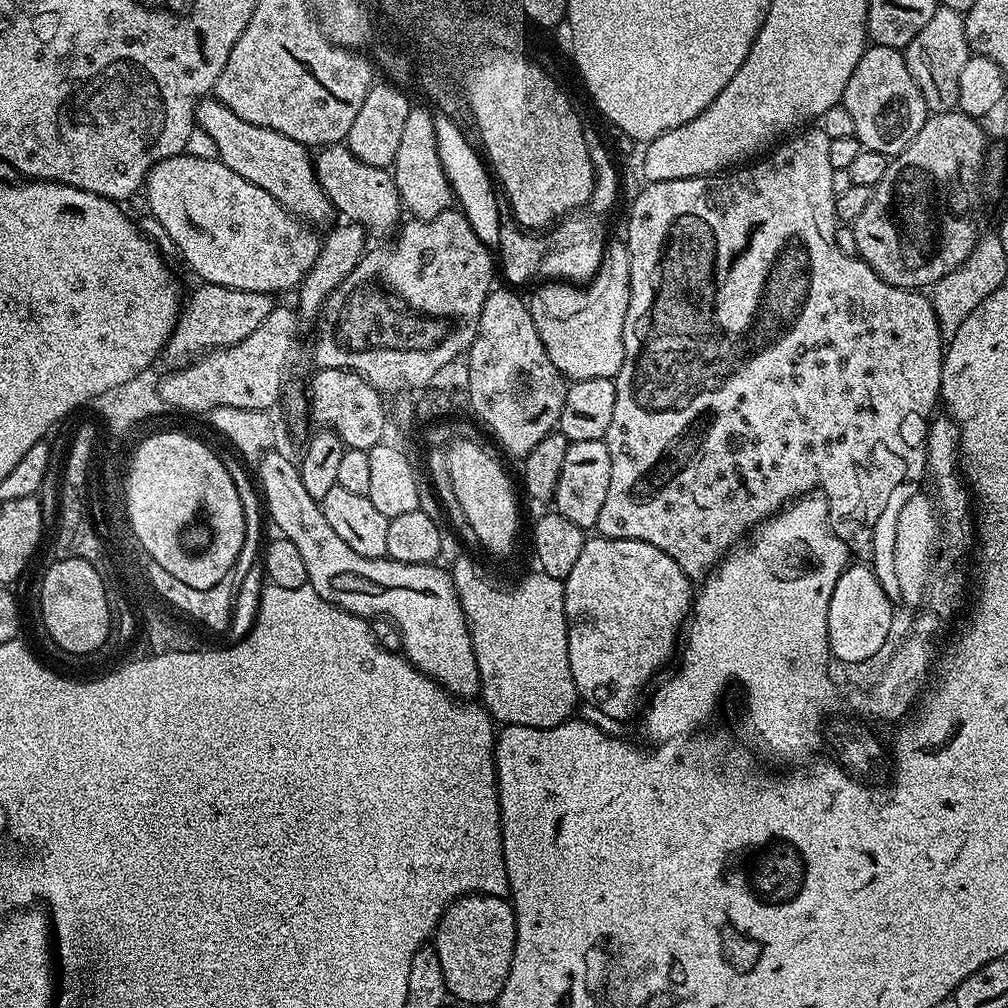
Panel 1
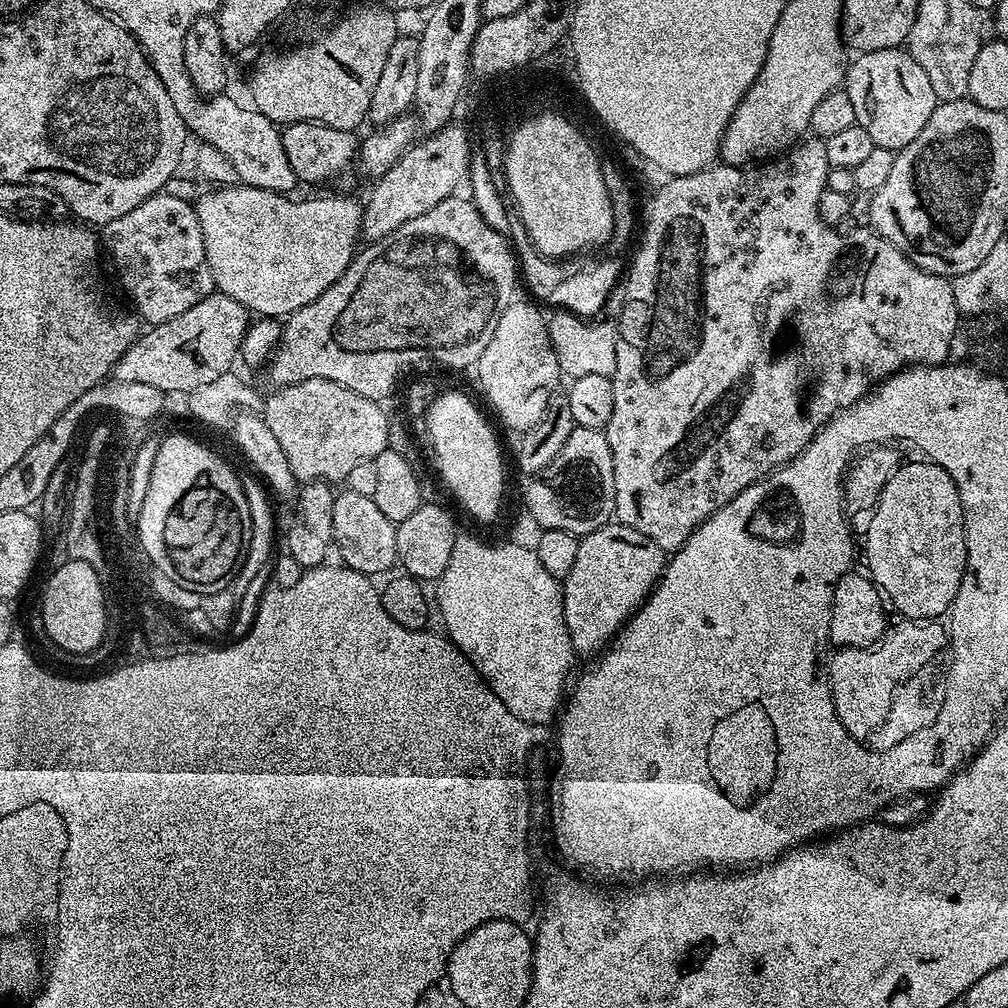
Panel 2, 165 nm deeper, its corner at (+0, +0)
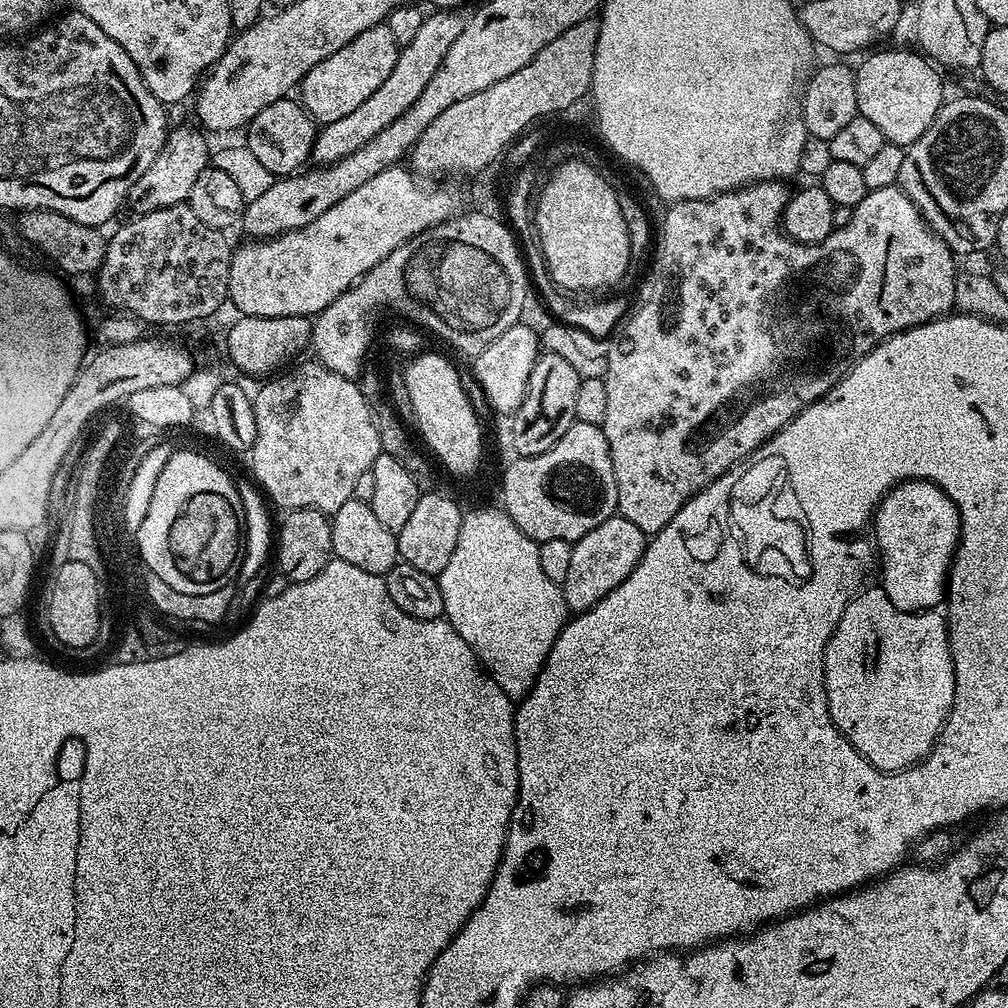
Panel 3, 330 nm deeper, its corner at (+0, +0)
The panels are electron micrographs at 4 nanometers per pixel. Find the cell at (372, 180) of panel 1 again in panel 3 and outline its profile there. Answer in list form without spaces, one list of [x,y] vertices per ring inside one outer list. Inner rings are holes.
[[[285,98],[266,106],[266,110],[262,110],[246,126],[248,148],[254,150],[262,166],[266,166],[266,170],[270,170],[276,178],[299,173],[307,165],[304,163],[309,163],[316,141],[318,131],[316,121],[304,111],[303,103],[293,100]]]

